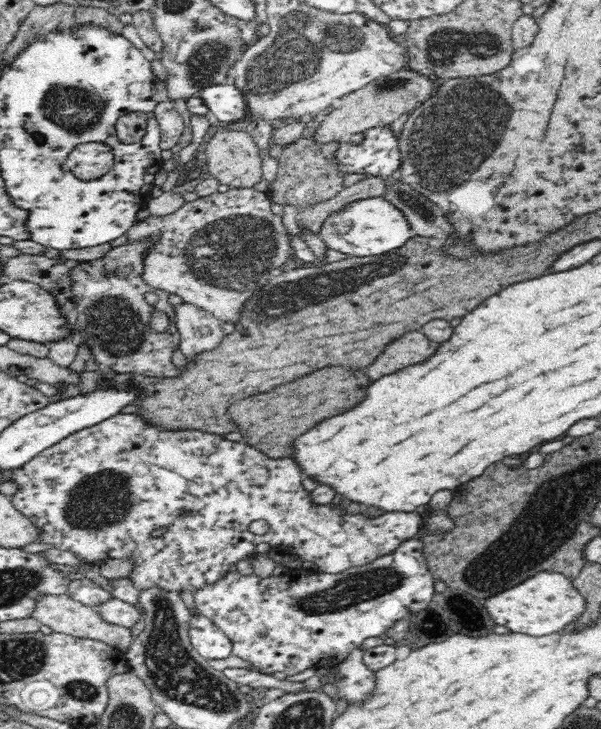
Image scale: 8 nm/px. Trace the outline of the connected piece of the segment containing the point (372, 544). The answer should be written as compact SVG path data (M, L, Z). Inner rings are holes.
M120 413L90 428L75 432L68 438L62 439L58 444L43 450L24 466L12 471L12 481L18 486L17 492L10 496L12 502L20 512L29 516L29 519L38 528L41 528L41 532L43 532L41 536L42 543L52 543L57 549L68 550L75 555L79 555L85 561L98 565L109 558L133 559L134 571L129 576L134 581L138 591L151 587L162 587L168 591L191 591L193 594L205 585L213 584L220 580L220 577L224 577L230 570L230 564L236 565L240 560L249 559L255 553L254 548L256 548L256 544L262 544L262 542L266 542L270 546L284 544L284 546L288 546L288 550L294 548L302 561L309 560L313 562L319 571L340 573L350 567L364 566L364 564L368 564L368 562L372 562L372 560L396 550L404 540L417 538L416 532L418 532L423 520L416 511L384 512L380 516L368 518L366 514L363 514L363 509L362 513L348 514L346 509L333 506L330 502L328 504L318 504L312 500L311 493L302 486L304 479L303 470L292 456L272 458L259 448L246 444L242 440L227 440L216 433L192 429L182 431L157 428L157 426L147 422L138 413ZM254 520L266 520L269 524L269 531L262 535L249 531L248 526ZM158 528L166 528L166 532L159 537L153 537L151 535L152 532L158 530Z

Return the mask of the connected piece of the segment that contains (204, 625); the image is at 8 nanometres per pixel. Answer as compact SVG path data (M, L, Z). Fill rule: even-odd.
M204 615L190 620L189 640L195 650L205 659L228 658L232 653L232 642L212 620Z

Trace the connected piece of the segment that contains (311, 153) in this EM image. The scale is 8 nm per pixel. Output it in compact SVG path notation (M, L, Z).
M301 138L285 146L278 156L278 174L269 185L268 195L274 204L290 204L299 210L334 198L344 188L344 173L336 161L342 140L322 144L312 138Z

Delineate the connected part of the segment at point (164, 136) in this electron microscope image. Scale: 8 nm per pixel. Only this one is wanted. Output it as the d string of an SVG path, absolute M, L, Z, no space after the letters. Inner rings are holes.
M160 102L153 112L161 131L160 146L162 150L174 149L184 132L182 116L174 108L174 102Z

